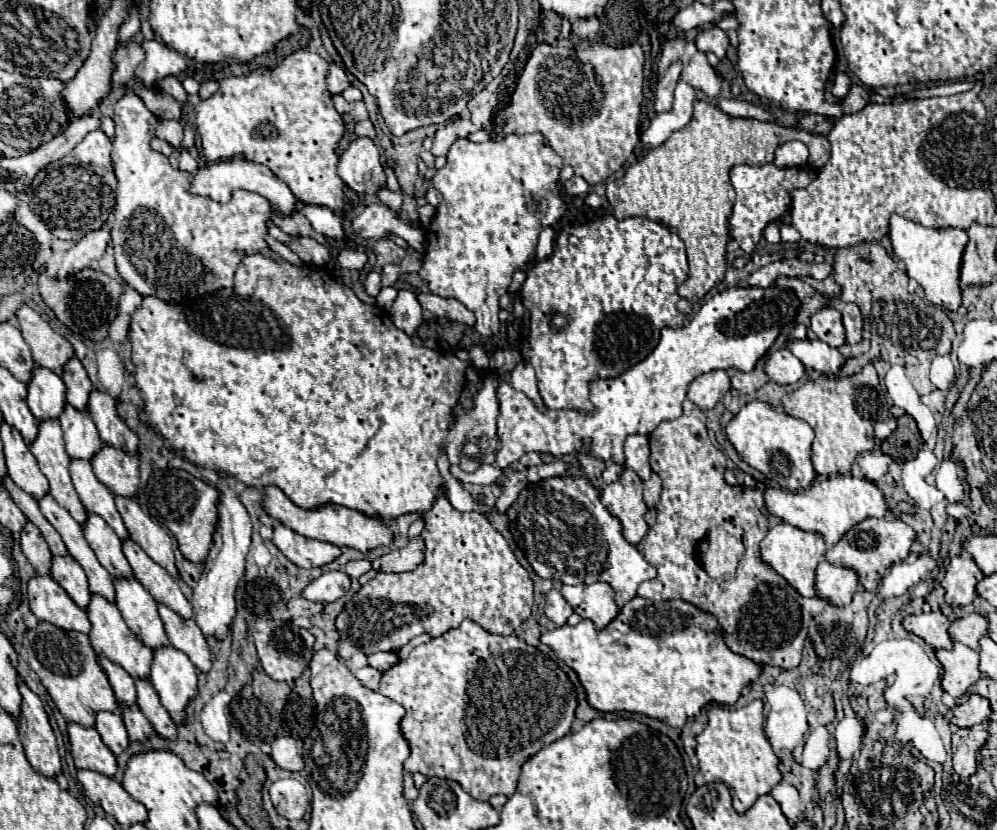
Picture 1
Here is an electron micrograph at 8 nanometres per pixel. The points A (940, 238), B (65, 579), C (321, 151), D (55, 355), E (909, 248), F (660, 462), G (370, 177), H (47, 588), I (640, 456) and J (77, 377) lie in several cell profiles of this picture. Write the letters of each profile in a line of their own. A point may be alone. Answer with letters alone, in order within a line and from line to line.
A E
B
C
D
F
G
H
I
J

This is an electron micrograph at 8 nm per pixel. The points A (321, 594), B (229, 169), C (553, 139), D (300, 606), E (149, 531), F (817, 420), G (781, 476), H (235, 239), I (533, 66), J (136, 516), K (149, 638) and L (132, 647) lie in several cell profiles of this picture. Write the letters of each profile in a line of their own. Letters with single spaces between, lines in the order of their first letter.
A
B
C I
D
E J
F
G
H
K
L

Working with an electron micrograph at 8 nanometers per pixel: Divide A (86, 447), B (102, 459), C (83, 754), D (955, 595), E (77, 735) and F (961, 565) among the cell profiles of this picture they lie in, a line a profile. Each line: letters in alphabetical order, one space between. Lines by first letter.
A
B
C E
D F

